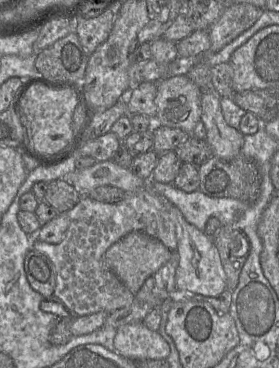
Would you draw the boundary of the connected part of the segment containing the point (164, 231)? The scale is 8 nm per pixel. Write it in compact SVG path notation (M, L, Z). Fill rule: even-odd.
M146 181L143 190L126 192L124 199L118 203L100 202L87 195L81 195L79 202L66 212L69 225L60 243L46 243L32 237L32 248L45 254L53 263L56 271L54 296L62 301L71 315L85 316L100 311L110 314L134 301L135 295L103 262L103 255L106 250L128 233L132 231L144 232L160 240L170 251L175 252L177 250L176 225L165 208L165 201L168 200L156 192L151 181Z

